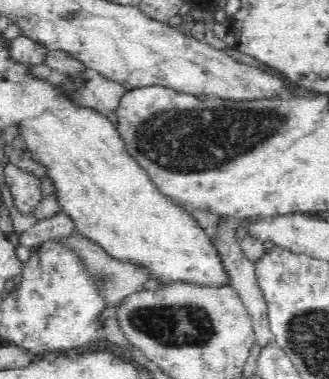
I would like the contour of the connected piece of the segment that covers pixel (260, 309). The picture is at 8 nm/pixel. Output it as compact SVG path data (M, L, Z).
M220 217L219 226L215 230L215 244L217 244L217 251L220 255L220 260L226 275L228 275L229 284L232 285L239 293L240 299L244 306L247 308L251 321L253 324L253 331L255 332L255 342L264 348L264 344L270 344L273 342L273 336L269 325L269 318L267 315L267 304L265 297L263 296L262 289L257 283L257 276L255 273L254 263L248 261L248 258L244 256L240 243L236 235L236 230L229 228L227 225L227 219Z

